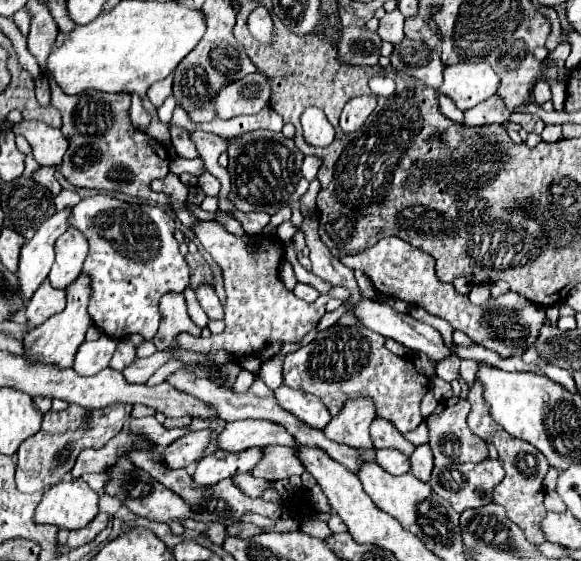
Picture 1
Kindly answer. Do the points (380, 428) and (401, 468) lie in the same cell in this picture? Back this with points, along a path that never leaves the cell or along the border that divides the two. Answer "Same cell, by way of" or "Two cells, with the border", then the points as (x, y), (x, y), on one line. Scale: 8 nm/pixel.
Two cells, with the border (378, 449), (395, 448), (398, 449), (400, 452), (406, 454), (406, 456), (410, 457)

